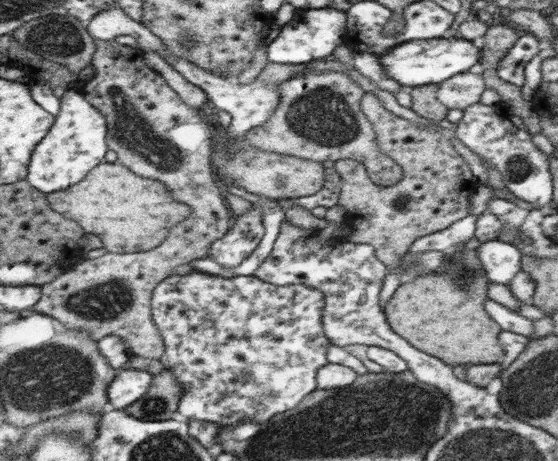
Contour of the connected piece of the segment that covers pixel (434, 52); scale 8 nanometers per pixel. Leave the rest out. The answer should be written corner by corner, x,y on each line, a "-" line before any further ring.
450,34
444,38
406,41
388,49
385,55
377,57
377,61
394,81
411,89
439,84
452,76
468,72
470,67
479,63
480,57
479,48
473,42

